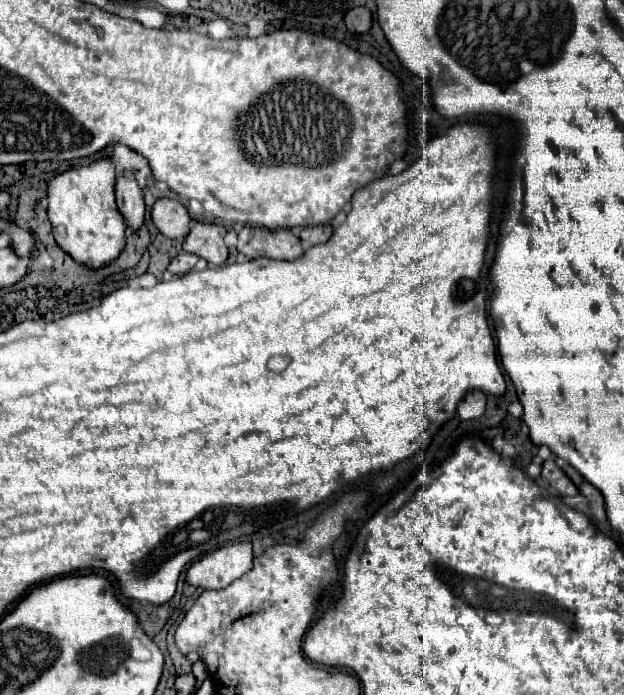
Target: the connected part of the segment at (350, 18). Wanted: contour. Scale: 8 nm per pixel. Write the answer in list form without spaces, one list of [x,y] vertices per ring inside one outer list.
[[[361,6],[361,8],[353,8],[347,16],[345,16],[345,24],[347,24],[347,30],[349,32],[355,32],[355,34],[363,34],[371,28],[373,24],[373,16],[371,16],[371,10]]]

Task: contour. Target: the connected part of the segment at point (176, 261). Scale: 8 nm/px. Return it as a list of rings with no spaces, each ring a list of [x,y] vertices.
[[[181,252],[179,256],[175,256],[173,260],[171,260],[171,264],[169,264],[169,272],[171,274],[187,274],[187,272],[191,272],[193,270],[193,266],[197,264],[197,256],[195,254],[187,254],[187,252]]]

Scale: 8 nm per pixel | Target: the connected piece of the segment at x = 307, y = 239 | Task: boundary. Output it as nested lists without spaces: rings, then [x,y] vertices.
[[[325,224],[325,226],[311,226],[311,228],[303,228],[299,232],[299,238],[305,246],[315,246],[315,244],[323,244],[327,242],[331,236],[331,226]]]

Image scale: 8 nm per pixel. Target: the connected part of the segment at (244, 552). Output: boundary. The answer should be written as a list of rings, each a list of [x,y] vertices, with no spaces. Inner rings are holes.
[[[249,542],[221,546],[205,554],[187,570],[187,584],[201,590],[223,590],[253,568]]]

